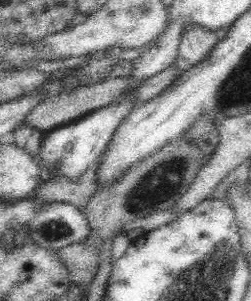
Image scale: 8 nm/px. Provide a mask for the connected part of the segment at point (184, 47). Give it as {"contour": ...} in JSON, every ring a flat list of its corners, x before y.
{"contour":[[186,22,180,30,180,44,176,66,180,71,188,71,188,68,199,64,210,55,212,48,216,46,218,38,215,32,205,26]]}

